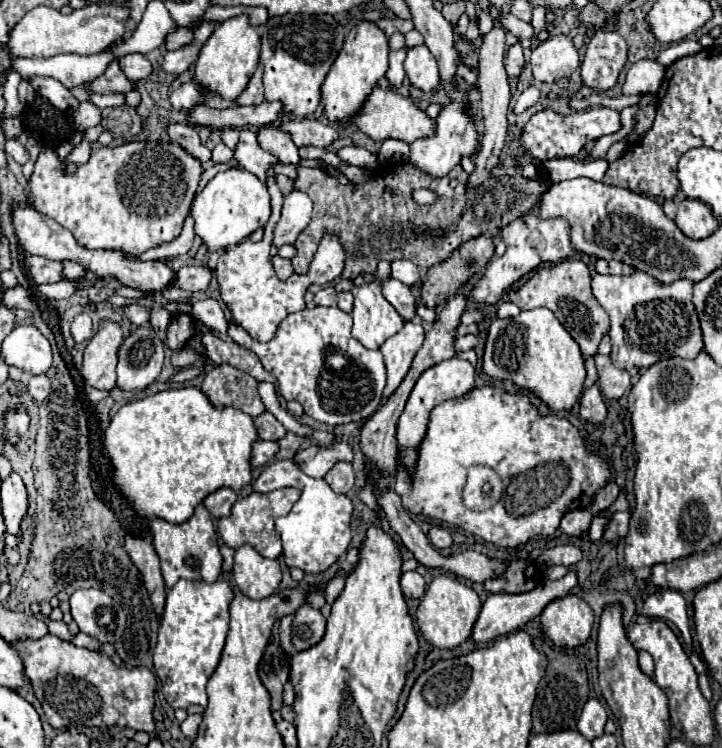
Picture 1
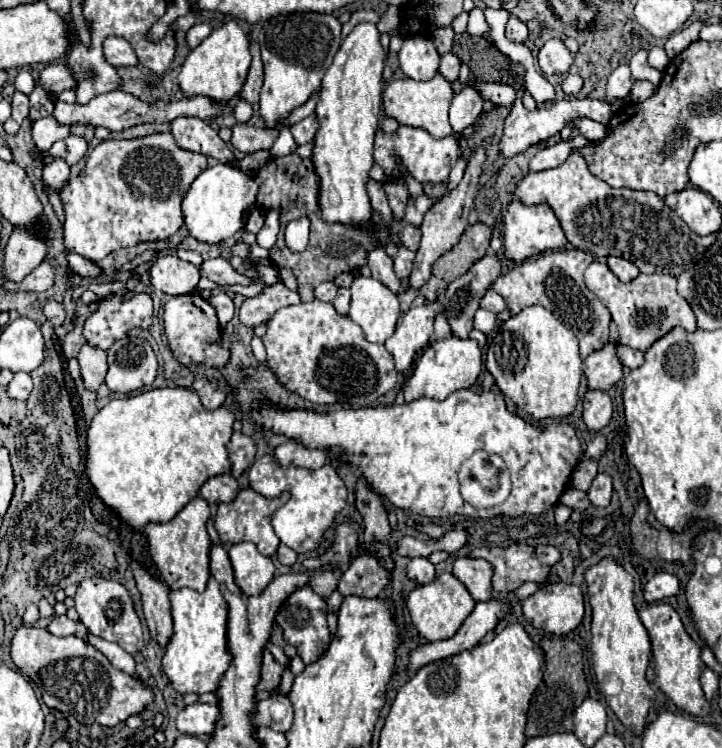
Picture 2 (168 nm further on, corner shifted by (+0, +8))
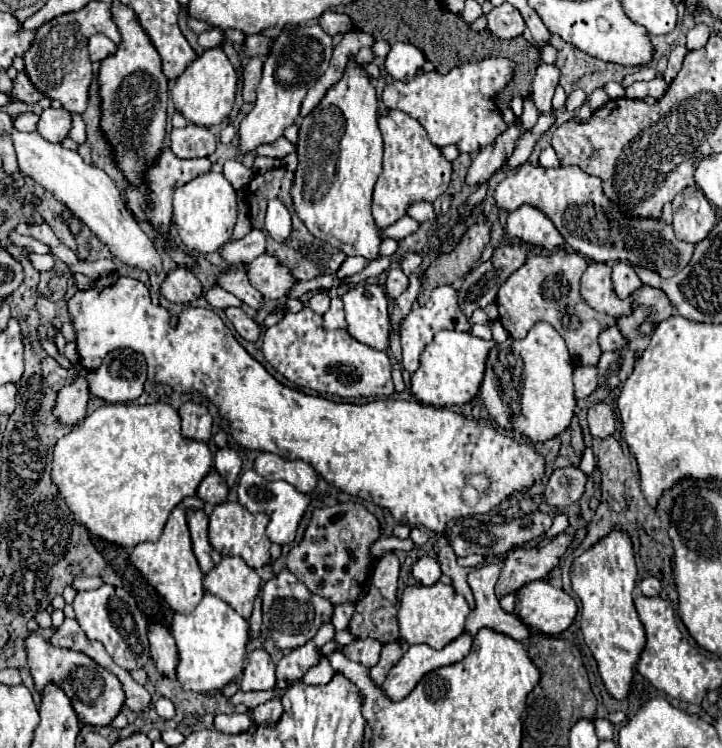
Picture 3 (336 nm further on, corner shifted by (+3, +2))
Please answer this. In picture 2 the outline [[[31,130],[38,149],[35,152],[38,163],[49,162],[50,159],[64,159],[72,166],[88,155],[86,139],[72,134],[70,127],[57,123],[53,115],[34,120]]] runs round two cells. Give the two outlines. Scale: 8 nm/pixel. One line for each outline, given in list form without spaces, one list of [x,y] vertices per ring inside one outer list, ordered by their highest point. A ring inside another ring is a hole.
[[[53,115],[34,120],[31,124],[32,138],[39,151],[52,148],[57,140],[62,140],[70,135],[70,127],[57,123]]]
[[[70,133],[66,138],[57,140],[52,148],[45,151],[36,151],[35,158],[38,163],[49,162],[50,159],[64,159],[70,166],[76,164],[88,155],[88,142],[83,136]]]

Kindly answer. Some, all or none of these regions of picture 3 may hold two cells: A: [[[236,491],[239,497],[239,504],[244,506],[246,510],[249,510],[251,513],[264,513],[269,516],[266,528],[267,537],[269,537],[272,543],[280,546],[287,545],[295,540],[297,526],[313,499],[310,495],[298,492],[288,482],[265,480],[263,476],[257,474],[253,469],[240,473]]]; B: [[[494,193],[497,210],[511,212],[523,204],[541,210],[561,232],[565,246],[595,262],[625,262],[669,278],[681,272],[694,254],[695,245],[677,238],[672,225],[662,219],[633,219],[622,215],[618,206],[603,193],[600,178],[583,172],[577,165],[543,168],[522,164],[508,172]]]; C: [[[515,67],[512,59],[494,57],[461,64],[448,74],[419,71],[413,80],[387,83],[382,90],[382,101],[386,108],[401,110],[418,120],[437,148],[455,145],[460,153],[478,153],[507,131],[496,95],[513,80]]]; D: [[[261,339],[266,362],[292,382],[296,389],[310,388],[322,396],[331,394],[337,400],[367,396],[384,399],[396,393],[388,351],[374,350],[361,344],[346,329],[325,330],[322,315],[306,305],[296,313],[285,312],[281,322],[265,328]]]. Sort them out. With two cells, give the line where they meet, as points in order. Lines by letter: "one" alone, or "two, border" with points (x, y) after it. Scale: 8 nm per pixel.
A: one
B: one
C: one
D: one

